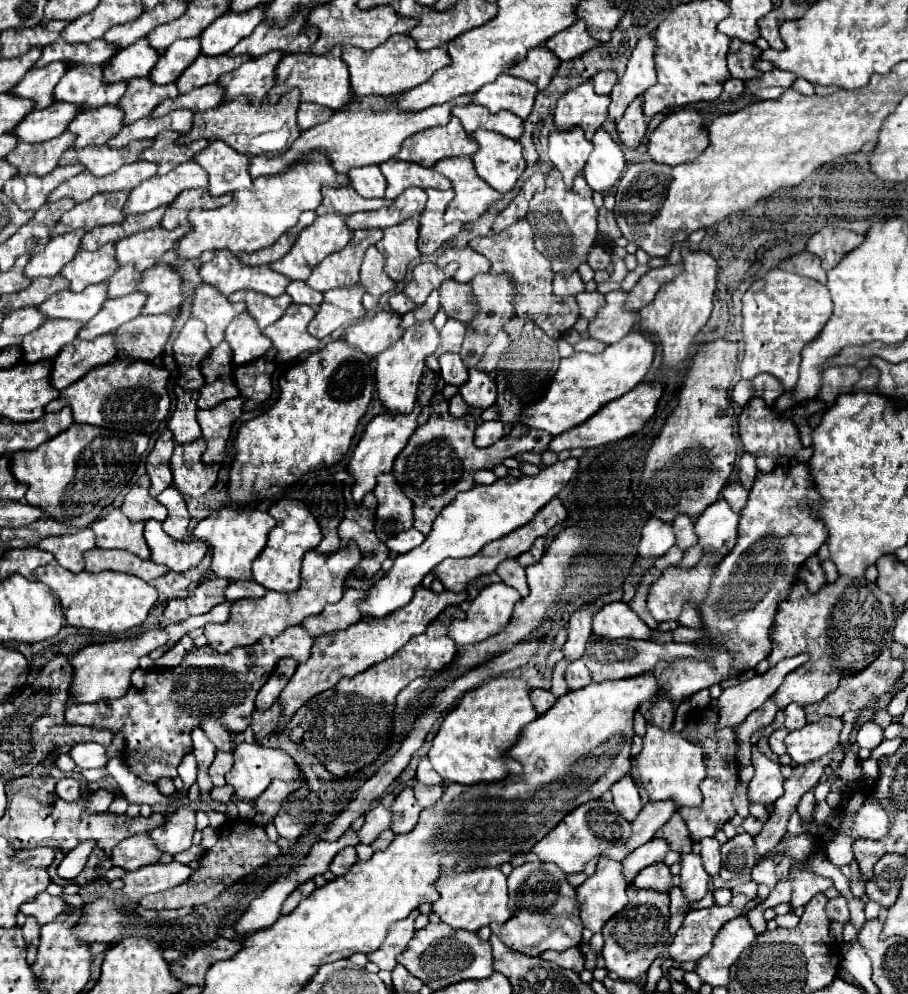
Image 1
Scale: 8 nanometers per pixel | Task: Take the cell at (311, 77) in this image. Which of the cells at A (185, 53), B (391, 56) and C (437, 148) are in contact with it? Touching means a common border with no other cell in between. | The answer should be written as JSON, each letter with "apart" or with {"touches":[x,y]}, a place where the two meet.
{"A":"apart","B":{"touches":[348,74]},"C":"apart"}

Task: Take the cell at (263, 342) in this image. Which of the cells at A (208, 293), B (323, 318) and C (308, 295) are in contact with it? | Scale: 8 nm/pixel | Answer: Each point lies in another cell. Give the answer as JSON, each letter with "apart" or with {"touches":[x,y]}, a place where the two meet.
{"A":{"touches":[233,317]},"B":"apart","C":"apart"}

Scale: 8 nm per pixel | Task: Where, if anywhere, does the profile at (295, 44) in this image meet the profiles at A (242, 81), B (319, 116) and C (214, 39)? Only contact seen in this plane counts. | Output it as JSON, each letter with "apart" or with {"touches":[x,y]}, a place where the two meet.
{"A":{"touches":[267,52]},"B":"apart","C":{"touches":[244,36]}}

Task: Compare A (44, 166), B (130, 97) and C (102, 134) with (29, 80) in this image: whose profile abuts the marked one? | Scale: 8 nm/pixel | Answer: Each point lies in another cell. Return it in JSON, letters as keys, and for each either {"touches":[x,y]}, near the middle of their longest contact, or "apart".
{"A":"apart","B":"apart","C":"apart"}

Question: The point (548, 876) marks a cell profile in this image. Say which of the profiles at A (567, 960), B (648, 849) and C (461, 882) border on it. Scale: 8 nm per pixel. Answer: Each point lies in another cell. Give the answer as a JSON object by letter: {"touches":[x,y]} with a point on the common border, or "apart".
{"A":{"touches":[558,950]},"B":"apart","C":{"touches":[508,905]}}

